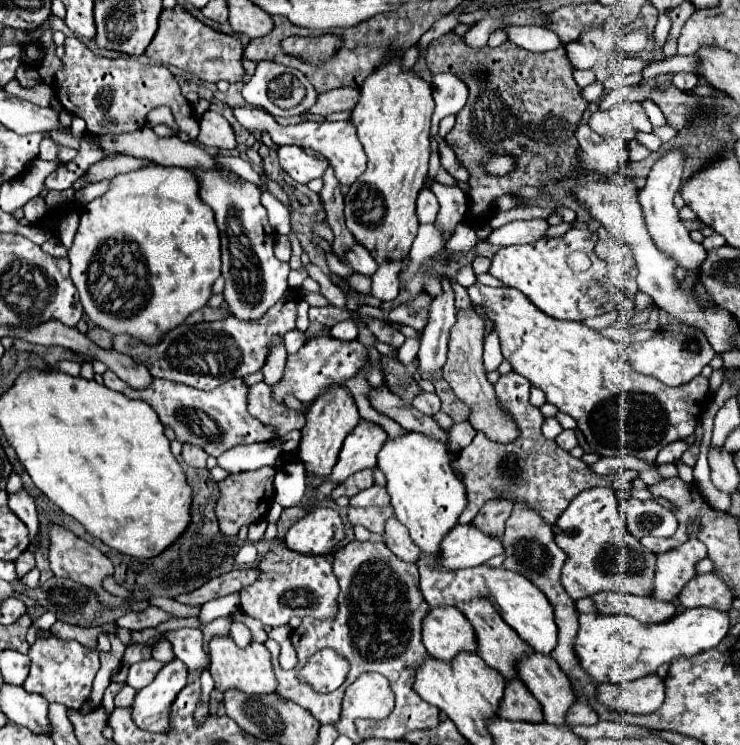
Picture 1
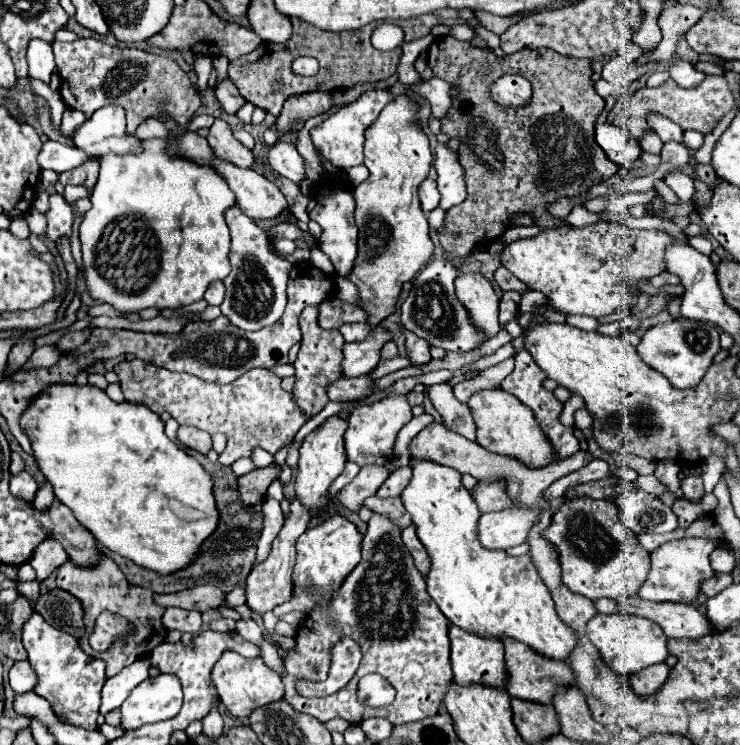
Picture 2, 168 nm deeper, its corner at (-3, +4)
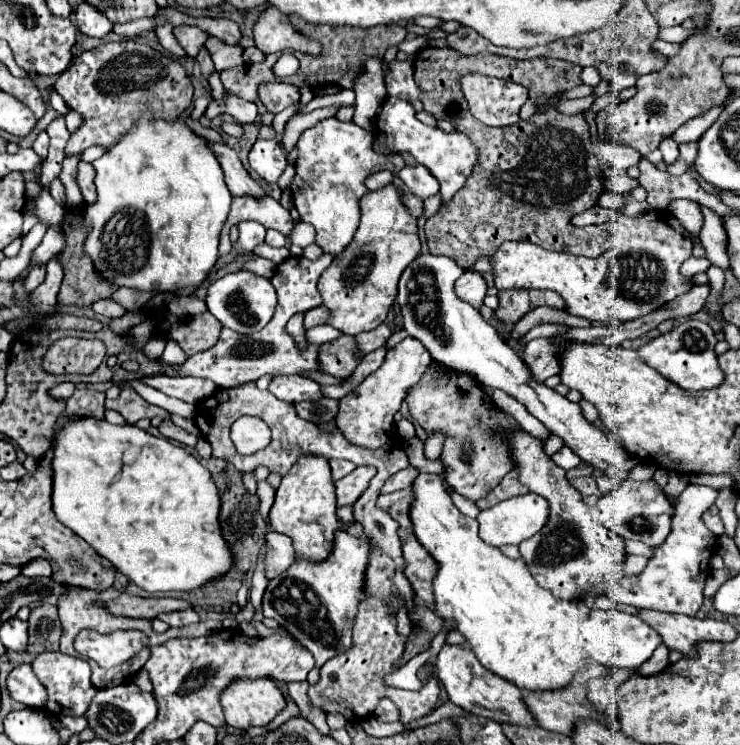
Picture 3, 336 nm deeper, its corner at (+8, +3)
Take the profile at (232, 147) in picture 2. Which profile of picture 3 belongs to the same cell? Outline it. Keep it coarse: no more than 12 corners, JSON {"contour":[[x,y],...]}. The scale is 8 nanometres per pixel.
{"contour":[[210,143],[232,197],[264,197],[236,151]]}

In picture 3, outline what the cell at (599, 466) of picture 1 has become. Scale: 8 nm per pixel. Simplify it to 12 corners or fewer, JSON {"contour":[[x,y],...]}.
{"contour":[[536,493],[480,511],[488,545],[520,545],[550,517]]}

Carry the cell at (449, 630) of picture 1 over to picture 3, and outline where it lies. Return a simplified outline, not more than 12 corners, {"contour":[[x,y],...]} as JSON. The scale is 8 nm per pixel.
{"contour":[[464,645],[436,673],[458,707],[496,723],[538,725],[520,689]]}

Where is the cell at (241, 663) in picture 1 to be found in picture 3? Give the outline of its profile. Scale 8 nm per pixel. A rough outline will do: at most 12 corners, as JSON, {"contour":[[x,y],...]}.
{"contour":[[272,679],[234,681],[220,697],[234,729],[266,727],[286,699]]}

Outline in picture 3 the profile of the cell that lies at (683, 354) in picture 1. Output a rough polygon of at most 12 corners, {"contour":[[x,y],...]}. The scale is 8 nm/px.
{"contour":[[686,319],[638,355],[686,391],[722,385],[710,325]]}

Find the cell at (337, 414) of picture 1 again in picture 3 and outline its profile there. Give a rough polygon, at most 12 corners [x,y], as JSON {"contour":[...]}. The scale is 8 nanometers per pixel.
{"contour":[[306,455],[268,513],[296,559],[324,561],[340,527],[328,459]]}

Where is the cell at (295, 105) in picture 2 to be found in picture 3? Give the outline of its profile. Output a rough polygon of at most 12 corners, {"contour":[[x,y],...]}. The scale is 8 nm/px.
{"contour":[[280,81],[260,85],[270,113],[300,105],[298,87]]}

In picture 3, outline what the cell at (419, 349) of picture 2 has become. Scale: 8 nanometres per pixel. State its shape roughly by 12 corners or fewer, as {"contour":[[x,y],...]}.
{"contour":[[406,337],[340,399],[336,425],[352,445],[392,437],[408,387],[432,357]]}

